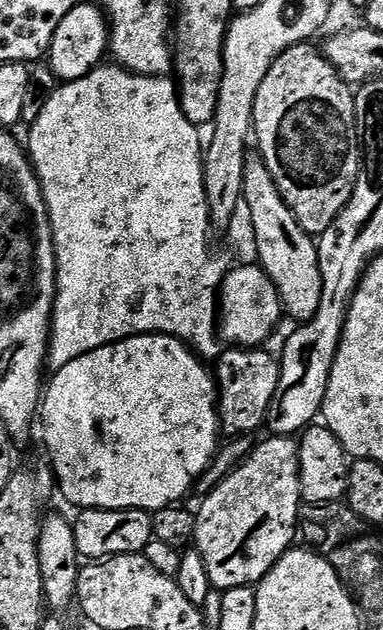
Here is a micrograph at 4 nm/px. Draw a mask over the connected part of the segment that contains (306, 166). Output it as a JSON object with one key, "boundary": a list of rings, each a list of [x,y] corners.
{"boundary":[[[311,44],[291,46],[271,65],[265,80],[261,80],[261,88],[257,88],[257,100],[253,104],[253,120],[255,121],[253,138],[256,143],[259,141],[257,153],[269,168],[285,204],[289,204],[293,216],[297,216],[301,228],[305,228],[307,234],[318,236],[325,232],[325,228],[329,228],[329,224],[333,224],[333,220],[337,220],[337,216],[343,211],[345,204],[349,204],[353,196],[353,188],[357,184],[361,169],[361,130],[355,116],[355,94],[352,87],[336,72],[335,66],[327,59],[326,53],[319,51],[318,54],[313,47],[314,45]]]}

